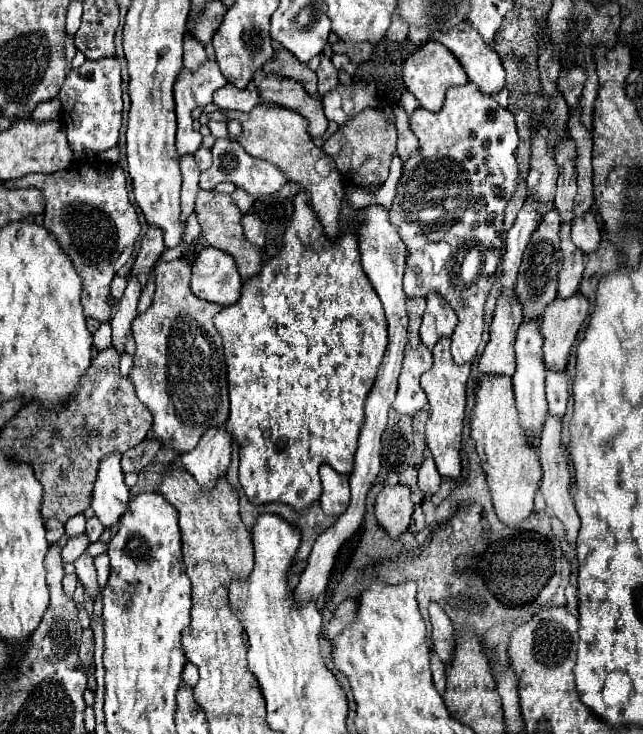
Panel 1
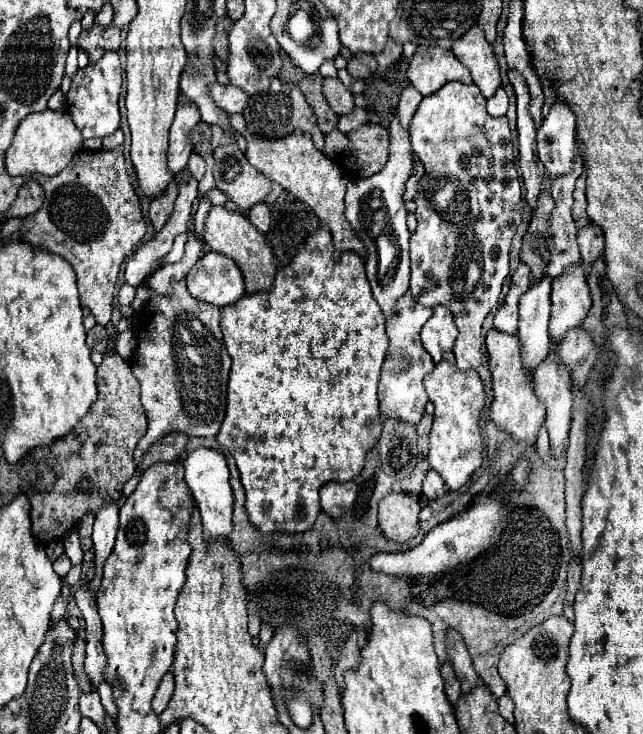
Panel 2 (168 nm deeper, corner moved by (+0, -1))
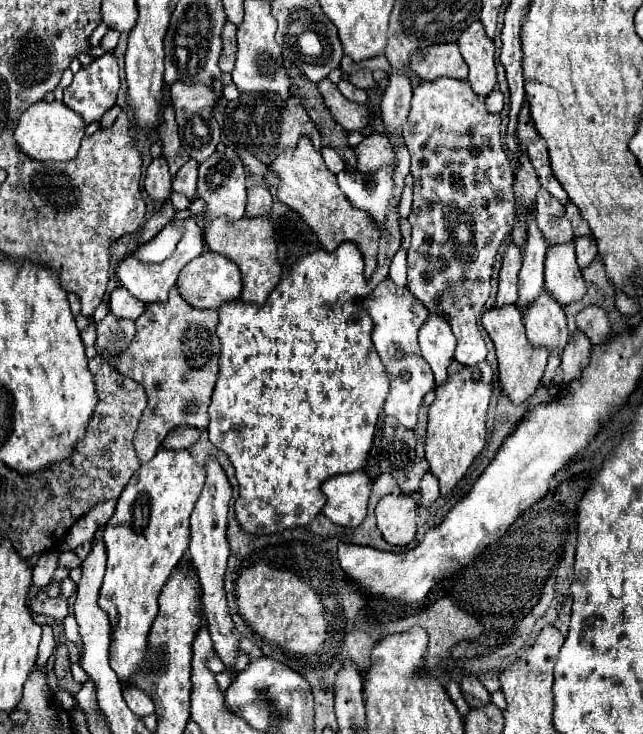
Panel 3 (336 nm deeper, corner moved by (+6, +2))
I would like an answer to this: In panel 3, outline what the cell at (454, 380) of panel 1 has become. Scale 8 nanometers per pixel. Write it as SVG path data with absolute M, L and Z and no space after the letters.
M457 361L449 365L449 381L435 387L435 401L429 407L429 427L425 439L425 457L429 471L439 479L441 495L453 491L453 487L465 477L473 459L481 453L487 441L487 407L493 391L493 369L487 361L465 367Z

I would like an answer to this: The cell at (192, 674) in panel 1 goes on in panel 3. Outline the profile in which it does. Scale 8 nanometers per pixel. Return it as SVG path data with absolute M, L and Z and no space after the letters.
M127 687L127 689L123 689L123 697L125 697L129 709L131 709L135 715L147 717L147 715L153 713L153 701L151 701L141 689L137 689L137 687Z

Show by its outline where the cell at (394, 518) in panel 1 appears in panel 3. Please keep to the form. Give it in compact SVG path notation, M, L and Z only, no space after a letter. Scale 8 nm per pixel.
M403 493L385 495L377 507L377 527L391 545L407 545L417 535L417 503Z

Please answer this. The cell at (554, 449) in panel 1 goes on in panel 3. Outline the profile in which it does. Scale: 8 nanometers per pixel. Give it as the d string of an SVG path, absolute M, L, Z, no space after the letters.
M541 289L539 297L525 307L523 323L527 339L535 347L547 347L547 351L561 355L565 341L569 341L567 319L563 307L549 295L547 289Z

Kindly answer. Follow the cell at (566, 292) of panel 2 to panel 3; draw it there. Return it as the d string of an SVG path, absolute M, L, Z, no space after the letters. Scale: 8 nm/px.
M551 245L545 257L545 289L561 303L579 301L585 295L585 281L575 261L575 245Z

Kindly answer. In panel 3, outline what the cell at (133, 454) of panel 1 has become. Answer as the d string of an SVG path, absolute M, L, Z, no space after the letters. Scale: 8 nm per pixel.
M177 427L177 429L173 429L173 433L169 433L169 437L165 439L163 447L167 447L167 449L189 449L189 447L195 445L199 435L201 435L199 429Z

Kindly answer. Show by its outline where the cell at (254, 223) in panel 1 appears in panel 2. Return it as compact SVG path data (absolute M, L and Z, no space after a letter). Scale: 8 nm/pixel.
M265 202L261 204L255 204L249 212L247 212L247 218L249 222L259 230L259 232L267 232L269 230L269 224L271 224L271 212L269 212L269 206Z

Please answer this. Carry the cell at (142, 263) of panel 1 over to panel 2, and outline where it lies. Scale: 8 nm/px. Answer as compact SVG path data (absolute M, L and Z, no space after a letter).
M173 180L171 188L167 188L167 192L163 194L163 198L159 200L151 200L151 208L149 208L149 220L155 232L161 232L161 228L167 224L167 218L173 212L173 202L177 198L177 184Z

